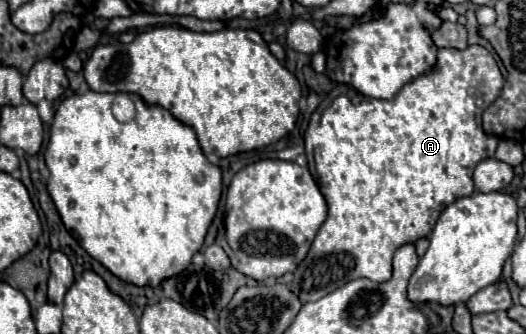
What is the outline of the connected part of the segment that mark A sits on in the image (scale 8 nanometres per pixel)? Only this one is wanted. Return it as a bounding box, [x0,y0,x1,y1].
[291,45,503,303]

